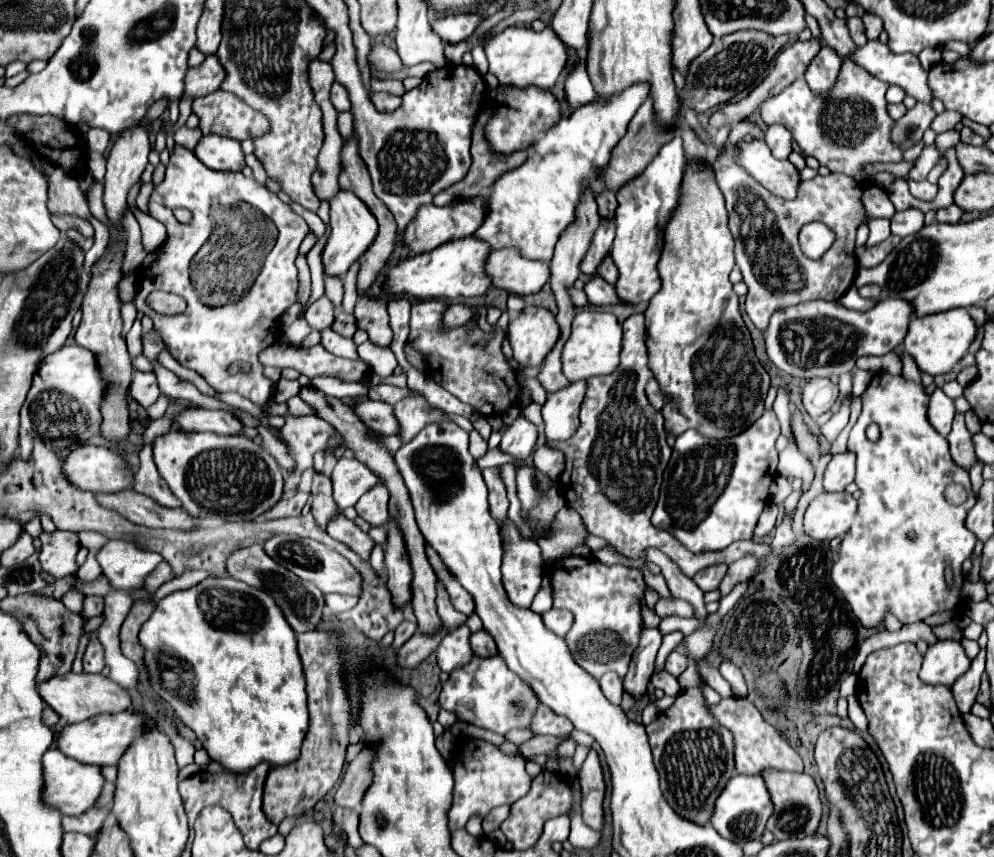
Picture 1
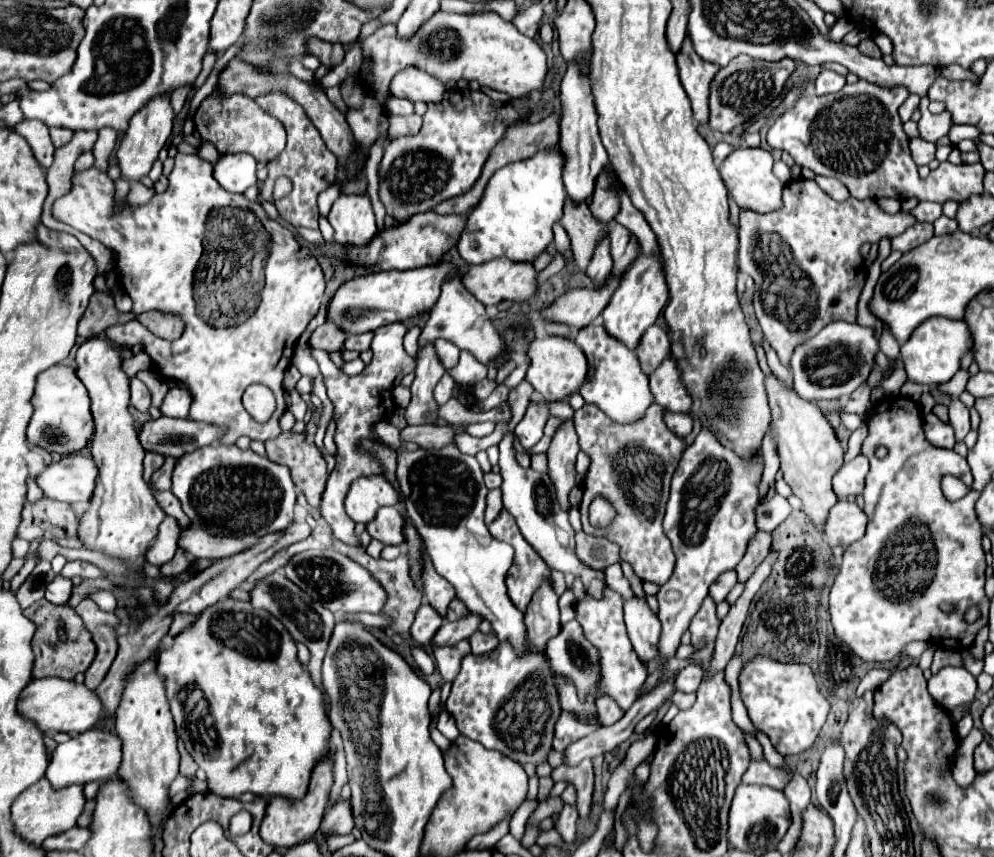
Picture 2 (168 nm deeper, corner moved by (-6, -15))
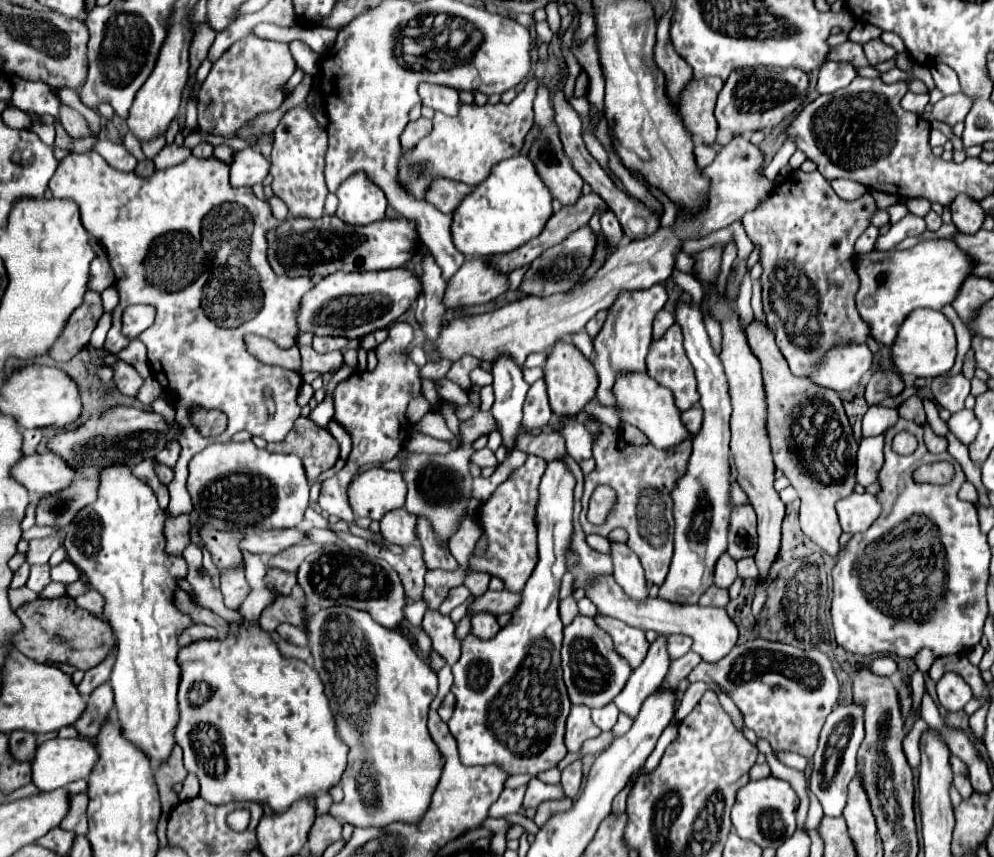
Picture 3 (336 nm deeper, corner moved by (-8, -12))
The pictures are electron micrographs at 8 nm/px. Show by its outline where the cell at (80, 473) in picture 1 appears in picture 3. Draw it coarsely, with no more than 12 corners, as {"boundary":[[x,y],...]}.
{"boundary":[[50,451],[24,455],[10,475],[36,495],[58,493],[74,471]]}

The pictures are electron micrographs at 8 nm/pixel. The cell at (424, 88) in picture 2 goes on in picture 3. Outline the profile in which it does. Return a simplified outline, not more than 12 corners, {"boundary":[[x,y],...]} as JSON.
{"boundary":[[422,83],[422,103],[444,115],[460,109],[458,91],[444,85]]}

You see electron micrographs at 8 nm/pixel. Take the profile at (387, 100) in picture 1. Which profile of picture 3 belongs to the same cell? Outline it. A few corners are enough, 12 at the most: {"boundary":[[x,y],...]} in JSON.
{"boundary":[[410,121],[402,133],[402,147],[412,149],[432,131],[432,121]]}

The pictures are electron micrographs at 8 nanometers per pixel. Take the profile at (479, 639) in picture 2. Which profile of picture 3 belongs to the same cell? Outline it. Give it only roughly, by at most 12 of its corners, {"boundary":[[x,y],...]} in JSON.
{"boundary":[[492,613],[472,617],[472,633],[492,639],[500,625]]}

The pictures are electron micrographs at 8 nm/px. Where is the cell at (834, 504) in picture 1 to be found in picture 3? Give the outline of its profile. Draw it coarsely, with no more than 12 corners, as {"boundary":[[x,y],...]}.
{"boundary":[[876,495],[836,503],[842,531],[866,531],[882,513]]}

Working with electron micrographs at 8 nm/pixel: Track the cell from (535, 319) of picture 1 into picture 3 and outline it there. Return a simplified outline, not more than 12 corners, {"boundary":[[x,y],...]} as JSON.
{"boundary":[[570,341],[548,353],[550,407],[576,417],[594,399],[596,369]]}

